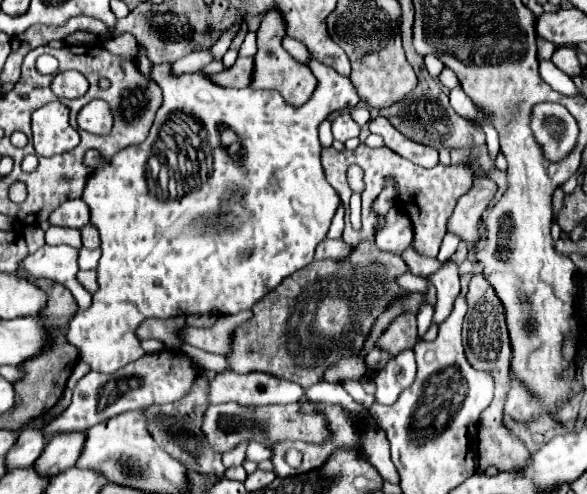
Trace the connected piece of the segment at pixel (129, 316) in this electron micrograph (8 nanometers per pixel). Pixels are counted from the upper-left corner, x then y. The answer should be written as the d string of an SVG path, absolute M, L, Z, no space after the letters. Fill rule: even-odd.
M314 58L308 66L318 84L310 100L298 108L286 104L276 90L220 88L202 72L172 78L168 74L168 64L154 66L152 76L164 92L164 102L150 130L150 138L138 146L122 148L112 160L104 160L94 150L84 154L84 166L92 168L92 174L86 180L82 200L88 204L90 222L98 228L102 240L102 258L98 264L100 290L92 296L92 306L88 310L76 312L66 338L80 350L82 360L88 362L92 370L110 374L138 360L144 350L134 330L148 316L168 318L202 312L222 316L250 310L286 276L314 260L314 250L326 238L332 216L340 204L338 192L326 182L320 164L322 148L316 140L316 130L328 114L354 108L360 98L350 78L340 76ZM178 112L192 112L192 124L200 126L198 130L206 130L198 146L194 144L194 152L200 156L206 140L206 166L198 160L188 160L188 166L186 162L170 166L168 156L156 150L160 130L164 130L172 114ZM226 128L234 130L240 140L240 150L234 154L228 154L228 148L220 142L220 130ZM150 158L162 164L156 174L150 168Z

